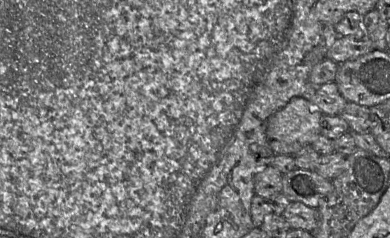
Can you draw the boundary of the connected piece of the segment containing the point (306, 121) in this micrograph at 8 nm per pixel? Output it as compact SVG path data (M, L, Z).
M292 99L268 122L267 137L276 155L296 155L321 134L323 113L310 100Z

